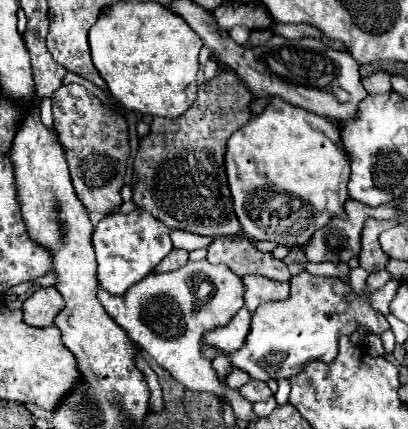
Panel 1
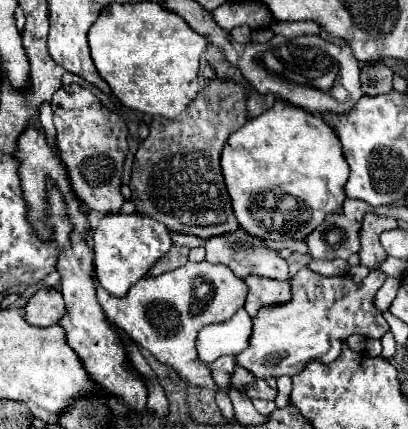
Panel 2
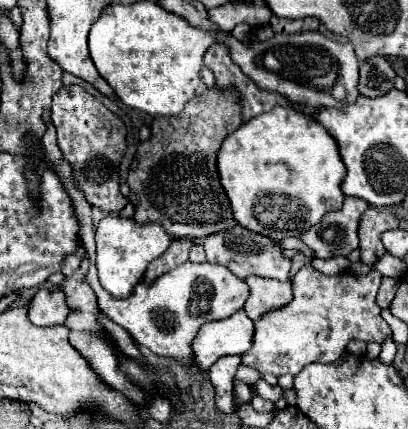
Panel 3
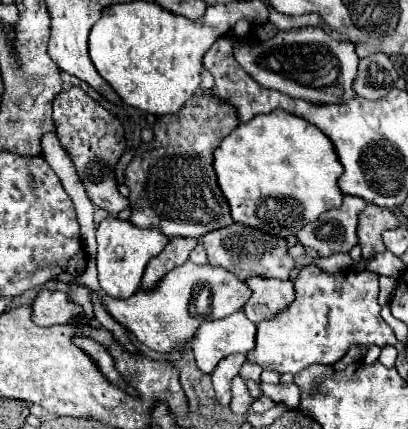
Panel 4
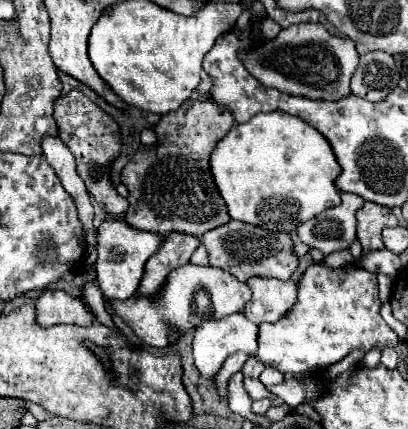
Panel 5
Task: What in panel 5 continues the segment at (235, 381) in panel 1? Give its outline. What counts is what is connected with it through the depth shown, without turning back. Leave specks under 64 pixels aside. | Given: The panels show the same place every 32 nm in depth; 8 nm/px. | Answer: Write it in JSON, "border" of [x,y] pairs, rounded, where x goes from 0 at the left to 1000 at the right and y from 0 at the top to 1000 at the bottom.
{"border":[[[608,834],[603,848],[593,853],[593,872],[598,872],[603,881],[632,881],[632,876],[642,872],[642,862],[647,862],[647,848],[632,844],[627,834]]]}

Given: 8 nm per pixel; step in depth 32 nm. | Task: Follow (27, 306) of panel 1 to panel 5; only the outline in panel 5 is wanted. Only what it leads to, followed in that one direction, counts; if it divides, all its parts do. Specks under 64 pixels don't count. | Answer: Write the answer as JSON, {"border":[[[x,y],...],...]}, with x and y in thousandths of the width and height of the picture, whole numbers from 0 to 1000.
{"border":[[[108,676],[88,699],[88,755],[137,760],[137,755],[191,755],[221,760],[235,746],[230,727],[211,718],[196,699],[167,690],[152,676]]]}

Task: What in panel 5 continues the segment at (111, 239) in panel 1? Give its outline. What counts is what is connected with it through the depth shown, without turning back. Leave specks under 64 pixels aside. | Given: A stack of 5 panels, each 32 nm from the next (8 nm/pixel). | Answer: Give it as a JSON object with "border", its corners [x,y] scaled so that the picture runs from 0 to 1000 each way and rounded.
{"border":[[[260,508],[240,531],[240,606],[235,606],[235,634],[240,634],[240,667],[250,685],[270,699],[309,699],[333,685],[343,667],[343,648],[353,639],[353,615],[368,597],[377,597],[402,564],[402,550],[387,541],[358,541],[324,531],[304,513]]]}

